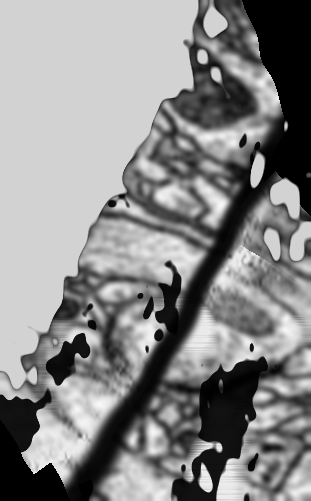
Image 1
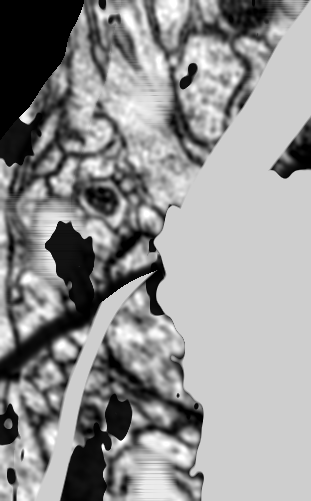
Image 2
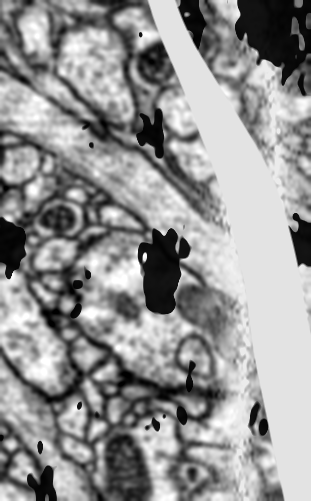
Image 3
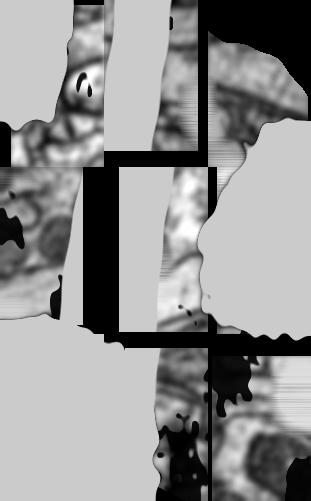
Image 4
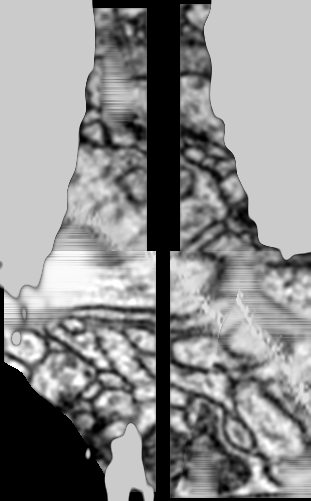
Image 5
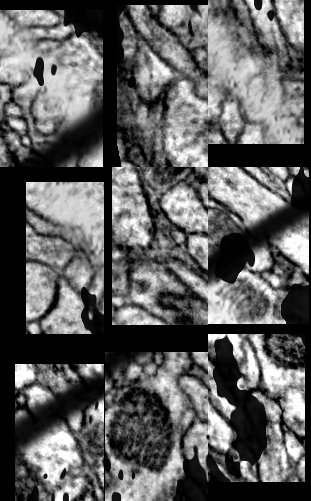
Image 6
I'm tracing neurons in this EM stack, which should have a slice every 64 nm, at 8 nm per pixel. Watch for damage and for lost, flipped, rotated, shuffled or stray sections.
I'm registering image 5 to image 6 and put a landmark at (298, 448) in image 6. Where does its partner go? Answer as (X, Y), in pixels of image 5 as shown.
(104, 380)

